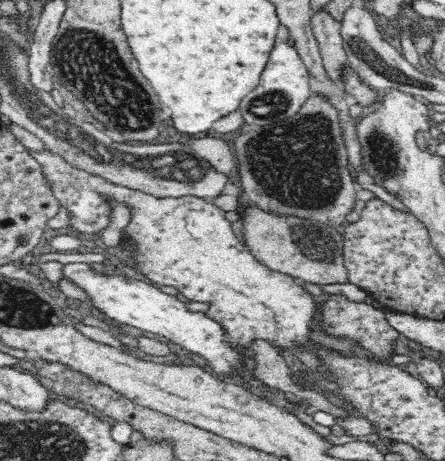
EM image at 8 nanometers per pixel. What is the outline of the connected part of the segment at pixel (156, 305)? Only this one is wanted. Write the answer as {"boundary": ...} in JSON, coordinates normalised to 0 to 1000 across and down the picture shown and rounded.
{"boundary":[[[198,570],[144,575],[139,603],[180,623],[189,640],[198,644],[202,662],[220,670],[220,677],[234,679],[243,692],[387,738],[411,757],[465,781],[483,809],[521,816],[521,798],[535,798],[539,768],[501,740],[501,720],[492,714],[490,701],[463,690],[454,677],[425,677],[413,657],[393,642],[364,633],[346,616],[292,605],[283,597],[256,597],[256,592],[234,592],[234,588],[220,592]]]}

